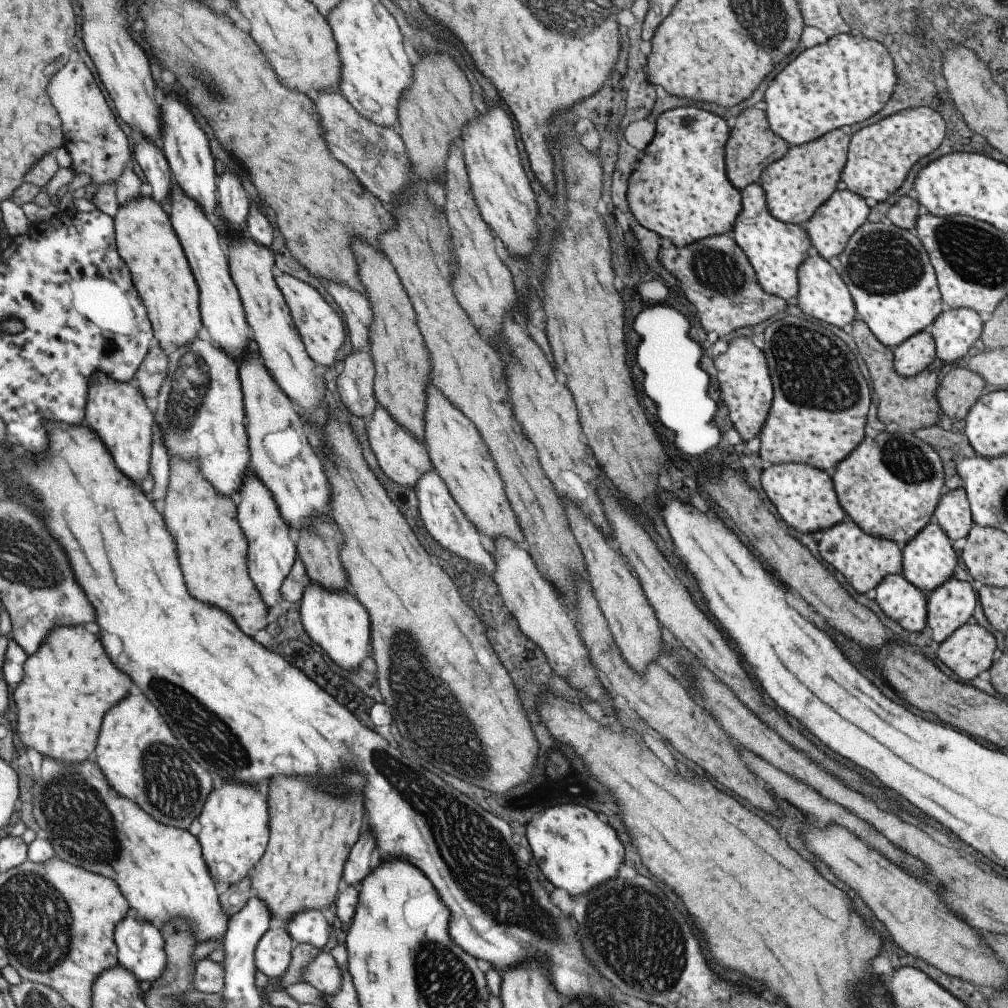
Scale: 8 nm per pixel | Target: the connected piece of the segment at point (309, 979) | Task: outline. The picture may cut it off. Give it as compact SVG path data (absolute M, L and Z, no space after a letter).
M320 951L318 956L302 970L302 983L308 983L318 992L332 995L341 988L341 972L330 953Z

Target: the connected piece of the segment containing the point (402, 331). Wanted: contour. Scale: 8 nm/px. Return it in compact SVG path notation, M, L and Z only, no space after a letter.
M352 238L350 246L360 268L358 270L360 282L366 288L369 304L374 312L374 318L368 330L368 338L370 338L368 351L375 364L374 398L377 404L384 406L390 412L390 416L402 428L406 428L420 444L425 445L424 414L426 414L426 388L430 384L430 378L428 378L430 362L426 354L428 348L424 346L424 340L416 326L416 314L388 258L360 238Z

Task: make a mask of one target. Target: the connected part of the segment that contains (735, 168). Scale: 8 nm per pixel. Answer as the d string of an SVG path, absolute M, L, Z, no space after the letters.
M756 107L746 108L740 116L736 117L736 124L730 129L730 138L724 148L728 180L739 191L752 183L758 183L762 170L766 170L770 164L784 158L789 148L790 144L786 140L772 132L763 110Z

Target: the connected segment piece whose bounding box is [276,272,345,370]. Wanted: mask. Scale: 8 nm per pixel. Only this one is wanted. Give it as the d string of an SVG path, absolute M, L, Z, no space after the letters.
M277 272L276 284L286 300L308 356L314 360L314 364L319 369L336 367L336 354L345 340L344 323L342 323L340 316L310 284L282 272Z

